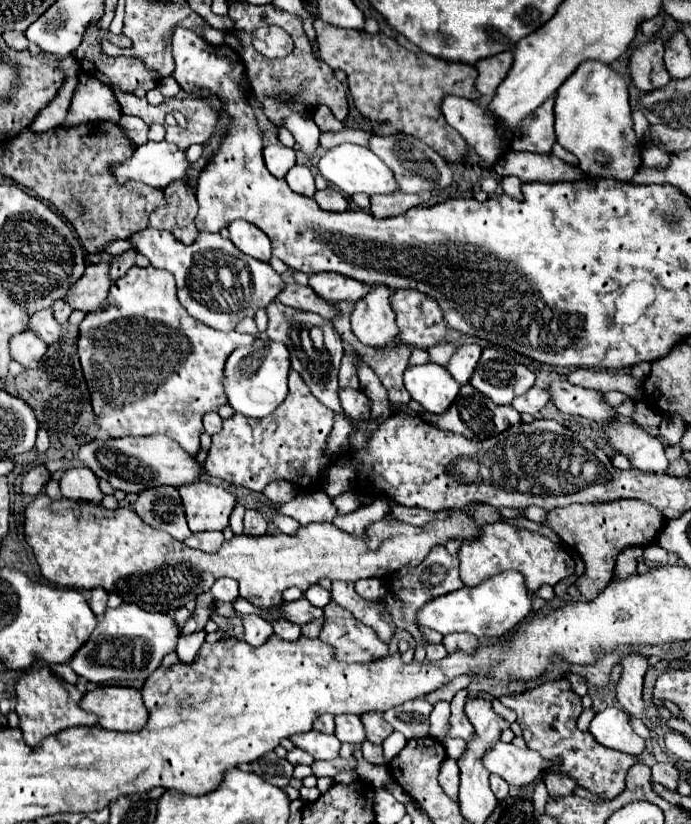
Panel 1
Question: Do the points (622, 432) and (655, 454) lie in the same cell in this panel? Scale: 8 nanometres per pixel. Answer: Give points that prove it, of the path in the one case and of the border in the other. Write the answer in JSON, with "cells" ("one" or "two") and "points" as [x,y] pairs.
{"cells":"one","points":[[656,452]]}

